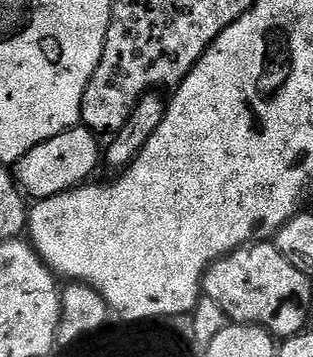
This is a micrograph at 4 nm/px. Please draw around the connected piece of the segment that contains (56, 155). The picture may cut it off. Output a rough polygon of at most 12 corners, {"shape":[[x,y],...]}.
{"shape":[[84,125],[36,144],[16,163],[34,200],[85,186],[104,158]]}

